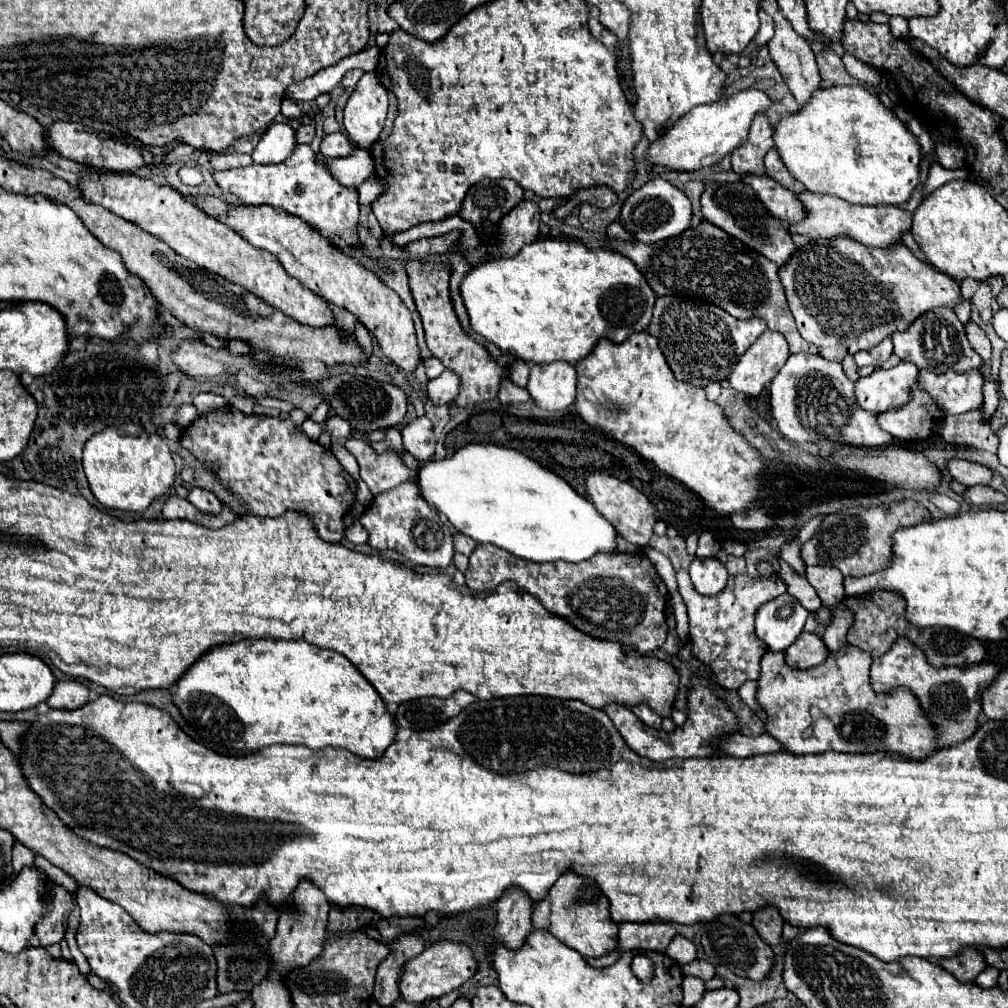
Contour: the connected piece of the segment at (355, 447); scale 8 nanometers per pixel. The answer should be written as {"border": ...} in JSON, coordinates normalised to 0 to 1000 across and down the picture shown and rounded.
{"border":[[[345,435],[341,442],[353,452],[357,460],[357,473],[371,490],[387,486],[397,478],[415,474],[415,466],[405,464],[395,448],[375,450],[367,440],[353,435]]]}

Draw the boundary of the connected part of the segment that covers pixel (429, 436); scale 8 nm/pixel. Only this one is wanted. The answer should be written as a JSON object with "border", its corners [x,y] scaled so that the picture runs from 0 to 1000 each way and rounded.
{"border":[[[423,413],[411,415],[407,421],[399,425],[399,438],[411,454],[415,454],[417,458],[425,458],[431,452],[431,442],[433,442],[429,419]]]}

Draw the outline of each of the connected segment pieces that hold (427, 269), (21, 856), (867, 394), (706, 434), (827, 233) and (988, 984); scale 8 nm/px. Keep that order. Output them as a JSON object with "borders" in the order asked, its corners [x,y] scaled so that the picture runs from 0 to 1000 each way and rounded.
{"borders":[[[[403,258],[401,264],[407,276],[407,288],[413,298],[413,306],[421,321],[423,343],[429,349],[429,353],[442,363],[442,367],[452,369],[456,375],[456,391],[452,395],[452,403],[464,403],[468,399],[492,395],[496,377],[506,375],[506,365],[496,363],[478,341],[474,341],[458,327],[444,286],[448,266],[442,260],[419,260],[419,258]]],[[[14,835],[14,843],[12,843],[12,857],[14,857],[14,865],[18,867],[24,859],[32,859],[34,857],[34,845],[28,843],[24,837]]],[[[895,357],[883,367],[869,365],[865,371],[849,379],[849,399],[853,405],[871,411],[873,407],[881,407],[885,403],[895,403],[897,399],[901,399],[901,387],[909,379],[911,365],[901,357]]],[[[643,329],[627,331],[617,341],[607,341],[601,335],[595,337],[587,351],[571,361],[571,369],[571,407],[581,421],[599,425],[613,438],[627,442],[635,452],[647,456],[653,466],[673,474],[714,510],[738,508],[750,500],[750,494],[754,494],[754,478],[750,478],[750,474],[754,474],[754,466],[758,466],[752,446],[746,444],[724,423],[716,405],[710,399],[704,399],[696,385],[688,385],[671,377],[661,361],[657,347],[653,345],[651,335],[647,335]]],[[[796,190],[794,198],[800,204],[802,216],[792,220],[790,224],[784,222],[786,232],[798,232],[804,236],[829,236],[829,234],[843,234],[845,238],[865,244],[865,246],[885,246],[887,242],[895,240],[895,234],[903,230],[905,224],[905,210],[895,208],[891,204],[853,204],[841,202],[829,194],[815,194],[810,190]]],[[[978,960],[966,974],[972,978],[972,980],[986,980],[988,974],[990,974],[990,962],[988,960]]]]}

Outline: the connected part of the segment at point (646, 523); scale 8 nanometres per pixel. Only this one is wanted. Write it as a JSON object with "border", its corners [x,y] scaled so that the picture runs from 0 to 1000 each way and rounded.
{"border":[[[585,470],[581,476],[581,488],[583,488],[583,494],[587,496],[587,500],[603,516],[607,516],[611,526],[615,526],[617,534],[621,534],[625,540],[631,540],[631,542],[643,542],[643,536],[647,534],[647,522],[651,518],[651,512],[649,512],[649,504],[647,504],[645,496],[635,486],[631,486],[627,480],[617,478],[603,470]]]}

